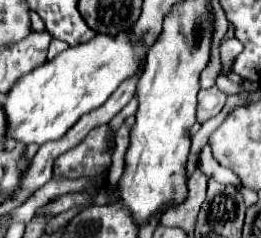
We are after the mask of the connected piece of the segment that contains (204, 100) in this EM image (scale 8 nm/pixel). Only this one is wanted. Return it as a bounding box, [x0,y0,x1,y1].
[197,86,227,124]

